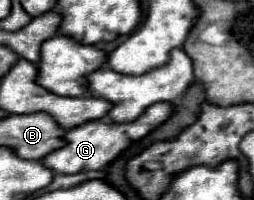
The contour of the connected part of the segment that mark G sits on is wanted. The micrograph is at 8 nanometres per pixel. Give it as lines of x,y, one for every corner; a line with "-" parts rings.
155,103
151,107
147,107
133,123
111,123
111,121
91,121
91,123
83,123
79,127
73,127
69,131
65,131
63,141
65,145
51,151
49,155
45,155
41,159
41,163
51,169
57,171
61,175
73,175
73,173
81,173
81,171
97,171
103,169
105,165
109,165
121,151
125,151
127,147
131,147
131,143
143,139
151,129
155,129
157,125
161,125
169,115
173,113
173,105
171,103

